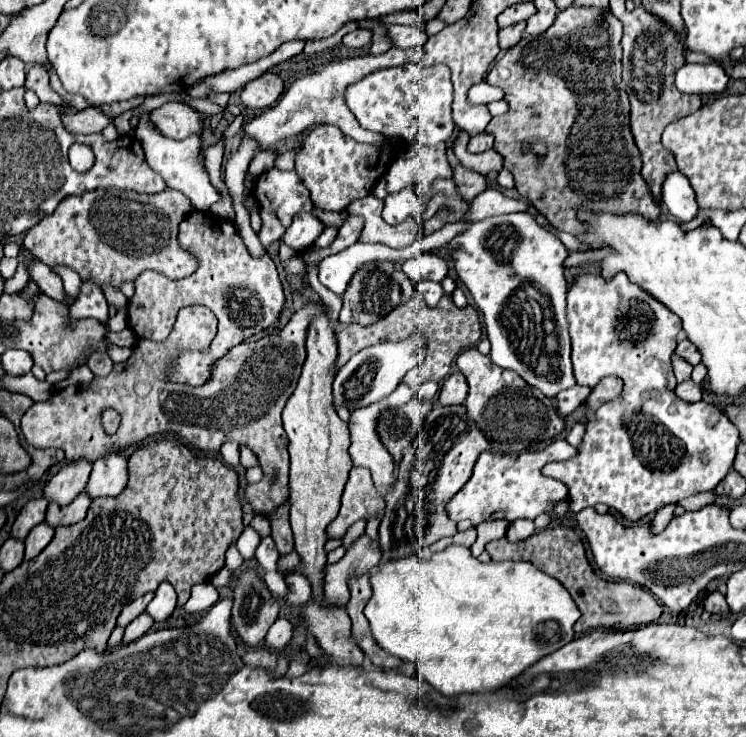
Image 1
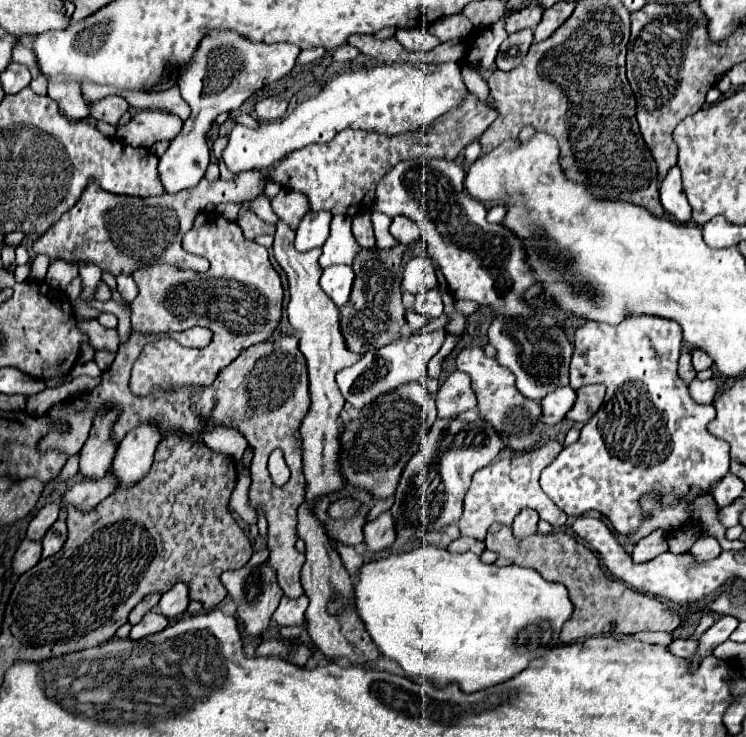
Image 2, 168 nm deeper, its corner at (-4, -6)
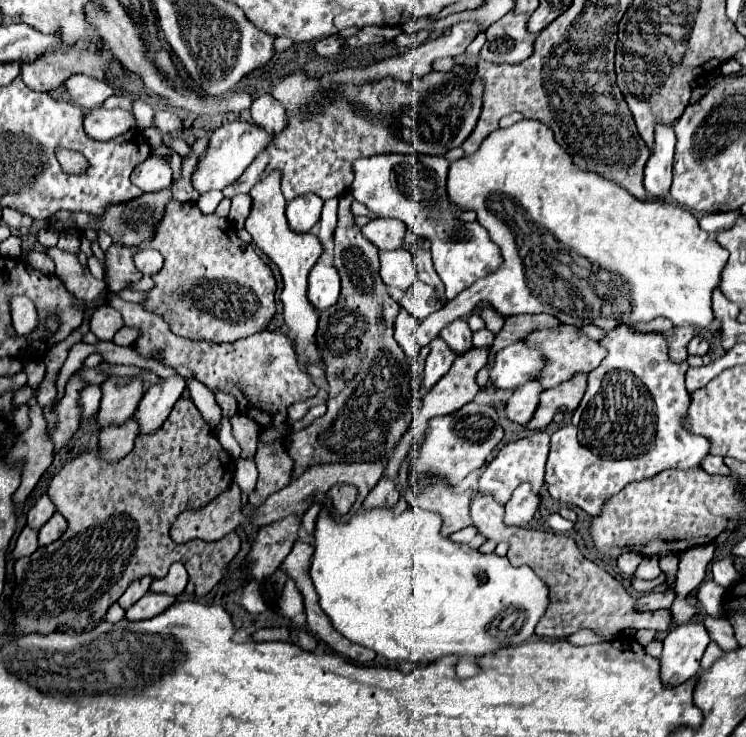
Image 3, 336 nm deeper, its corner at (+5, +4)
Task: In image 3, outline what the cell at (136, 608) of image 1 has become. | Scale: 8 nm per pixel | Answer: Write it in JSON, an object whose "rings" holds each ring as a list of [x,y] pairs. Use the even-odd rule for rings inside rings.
{"rings":[[[142,577],[142,579],[136,579],[132,585],[130,585],[130,589],[118,599],[118,605],[126,611],[132,603],[136,603],[140,597],[144,597],[146,593],[148,593],[148,589],[150,589],[150,583],[152,583],[152,577]]]}

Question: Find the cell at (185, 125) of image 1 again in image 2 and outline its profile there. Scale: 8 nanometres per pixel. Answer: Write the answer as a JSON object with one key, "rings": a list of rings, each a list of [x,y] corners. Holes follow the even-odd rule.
{"rings":[[[139,111],[125,125],[117,127],[117,137],[133,147],[151,147],[163,139],[175,139],[183,121],[165,111]]]}

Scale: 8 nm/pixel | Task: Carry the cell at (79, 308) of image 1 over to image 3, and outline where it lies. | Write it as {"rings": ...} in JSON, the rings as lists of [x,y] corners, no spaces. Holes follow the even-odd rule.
{"rings":[[[102,305],[102,307],[98,307],[98,309],[94,311],[92,323],[90,323],[90,331],[92,331],[100,341],[110,341],[120,327],[122,327],[120,313],[116,313],[114,307]]]}

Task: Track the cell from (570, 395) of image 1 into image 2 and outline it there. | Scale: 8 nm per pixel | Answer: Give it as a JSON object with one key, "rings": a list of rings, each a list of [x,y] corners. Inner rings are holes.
{"rings":[[[569,385],[567,387],[559,387],[557,391],[545,395],[541,399],[541,411],[543,411],[543,419],[541,421],[547,423],[547,425],[559,423],[567,415],[569,407],[573,407],[575,399],[577,399],[577,393]]]}

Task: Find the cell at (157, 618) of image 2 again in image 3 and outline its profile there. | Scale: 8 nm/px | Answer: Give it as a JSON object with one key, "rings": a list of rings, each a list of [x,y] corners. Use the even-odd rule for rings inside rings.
{"rings":[[[160,593],[144,595],[140,601],[136,601],[136,603],[126,611],[126,619],[128,619],[128,621],[152,619],[152,617],[156,617],[158,613],[164,613],[174,601],[176,601],[176,597],[168,597],[168,595],[160,595]]]}

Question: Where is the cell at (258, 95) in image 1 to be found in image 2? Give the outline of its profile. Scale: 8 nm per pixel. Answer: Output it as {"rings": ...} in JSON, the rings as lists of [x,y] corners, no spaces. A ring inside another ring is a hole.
{"rings":[[[267,97],[267,99],[263,99],[263,101],[257,103],[255,111],[257,111],[259,119],[263,119],[263,121],[275,121],[275,119],[281,119],[285,115],[287,101],[279,99],[279,97]]]}

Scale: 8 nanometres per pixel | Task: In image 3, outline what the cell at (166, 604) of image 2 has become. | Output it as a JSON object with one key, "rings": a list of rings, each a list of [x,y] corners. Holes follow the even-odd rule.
{"rings":[[[174,563],[166,577],[154,579],[150,585],[152,593],[164,593],[164,595],[180,595],[188,583],[188,573],[182,563]]]}

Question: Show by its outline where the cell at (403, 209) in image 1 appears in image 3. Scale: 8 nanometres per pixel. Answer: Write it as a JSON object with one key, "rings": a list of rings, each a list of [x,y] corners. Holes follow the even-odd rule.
{"rings":[[[378,217],[362,227],[362,233],[368,241],[372,241],[380,251],[384,249],[400,249],[404,245],[406,225],[400,219],[384,219]]]}

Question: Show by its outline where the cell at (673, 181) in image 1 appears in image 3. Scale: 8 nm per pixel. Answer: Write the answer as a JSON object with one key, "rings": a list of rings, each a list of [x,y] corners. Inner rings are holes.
{"rings":[[[664,125],[656,127],[656,145],[644,171],[646,191],[656,199],[666,199],[670,193],[674,145],[676,145],[674,129]]]}

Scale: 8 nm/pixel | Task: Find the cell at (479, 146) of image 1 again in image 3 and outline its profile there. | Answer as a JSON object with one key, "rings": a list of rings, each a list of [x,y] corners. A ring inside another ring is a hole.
{"rings":[[[522,119],[508,129],[496,129],[474,155],[450,163],[448,193],[460,209],[476,209],[480,225],[502,249],[504,263],[488,279],[480,279],[462,291],[458,297],[464,303],[454,297],[416,327],[414,335],[422,347],[454,319],[468,317],[480,301],[492,303],[502,315],[550,313],[566,325],[582,327],[592,323],[604,331],[620,323],[640,323],[656,317],[666,317],[674,325],[692,323],[700,329],[708,329],[714,323],[712,291],[720,287],[728,251],[700,229],[698,219],[690,211],[662,199],[640,201],[598,173],[578,169],[572,157],[556,145],[552,131],[540,121]]]}

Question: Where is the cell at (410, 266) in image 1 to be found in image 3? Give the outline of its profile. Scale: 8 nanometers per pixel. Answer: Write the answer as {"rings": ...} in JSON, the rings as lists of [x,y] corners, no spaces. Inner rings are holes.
{"rings":[[[404,247],[394,251],[380,251],[380,277],[388,287],[406,291],[416,281],[412,253]]]}

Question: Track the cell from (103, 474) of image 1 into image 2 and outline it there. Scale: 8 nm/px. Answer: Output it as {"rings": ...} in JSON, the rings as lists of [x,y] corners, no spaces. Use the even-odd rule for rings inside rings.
{"rings":[[[143,423],[125,435],[111,465],[113,471],[117,471],[119,487],[127,487],[145,477],[145,473],[151,469],[161,437],[161,431],[157,431],[153,423]]]}

